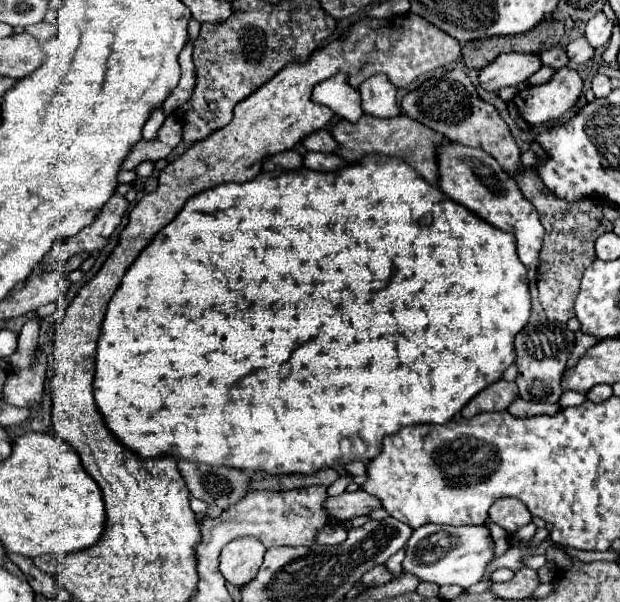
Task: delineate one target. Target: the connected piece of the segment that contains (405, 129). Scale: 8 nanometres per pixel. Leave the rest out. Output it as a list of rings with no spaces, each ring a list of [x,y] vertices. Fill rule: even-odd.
[[[364,114],[356,124],[348,120],[340,120],[332,128],[332,136],[340,142],[338,154],[342,154],[344,160],[350,162],[360,162],[368,154],[382,154],[382,156],[392,156],[392,158],[402,158],[404,162],[410,162],[418,174],[422,174],[432,186],[438,186],[438,148],[444,142],[450,142],[446,136],[430,130],[428,126],[422,126],[420,122],[414,122],[410,116],[400,114],[394,118],[374,118]]]

